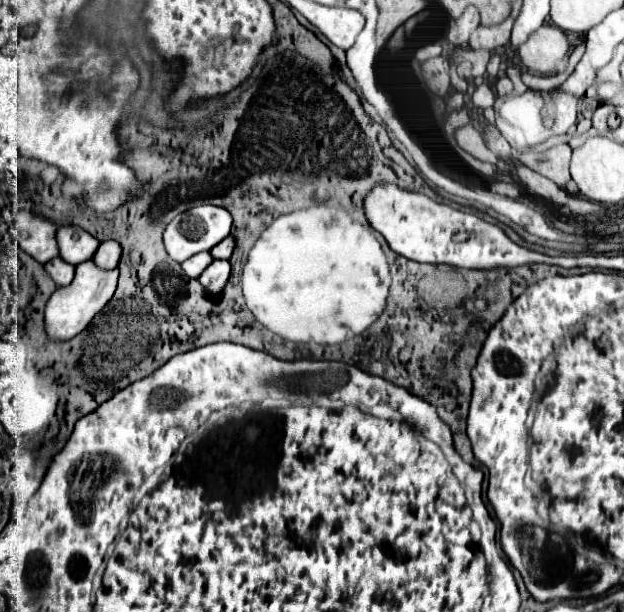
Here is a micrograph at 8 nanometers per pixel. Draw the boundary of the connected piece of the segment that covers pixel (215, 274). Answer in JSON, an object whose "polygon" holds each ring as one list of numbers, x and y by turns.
{"polygon":[[216,259,216,261,212,261,210,267,200,275,200,283,208,289,208,293,216,295,216,293,220,293,220,289,226,285,228,277,230,277,230,263]]}

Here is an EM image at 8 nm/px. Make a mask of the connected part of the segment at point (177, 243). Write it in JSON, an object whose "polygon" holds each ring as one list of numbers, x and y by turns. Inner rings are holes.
{"polygon":[[200,205,194,209,188,209,184,213,180,213,164,231,164,245,168,255,182,263,186,259,190,259,192,255,200,253,200,251,210,251,214,245,218,245,224,237,230,235,232,229,232,215,222,209,222,207,214,207,214,205]]}

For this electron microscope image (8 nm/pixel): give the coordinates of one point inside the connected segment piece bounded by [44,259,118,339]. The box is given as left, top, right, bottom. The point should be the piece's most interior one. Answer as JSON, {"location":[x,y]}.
{"location":[70,309]}

